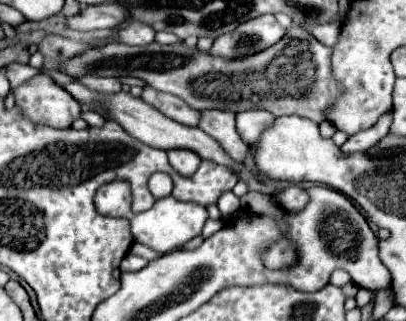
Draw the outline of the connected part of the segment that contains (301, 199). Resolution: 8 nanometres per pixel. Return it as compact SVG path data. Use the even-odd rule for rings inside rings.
M291 185L291 187L283 189L283 193L279 193L277 199L281 201L281 207L285 211L301 211L309 203L307 191L301 189L301 187L297 187L297 185Z

